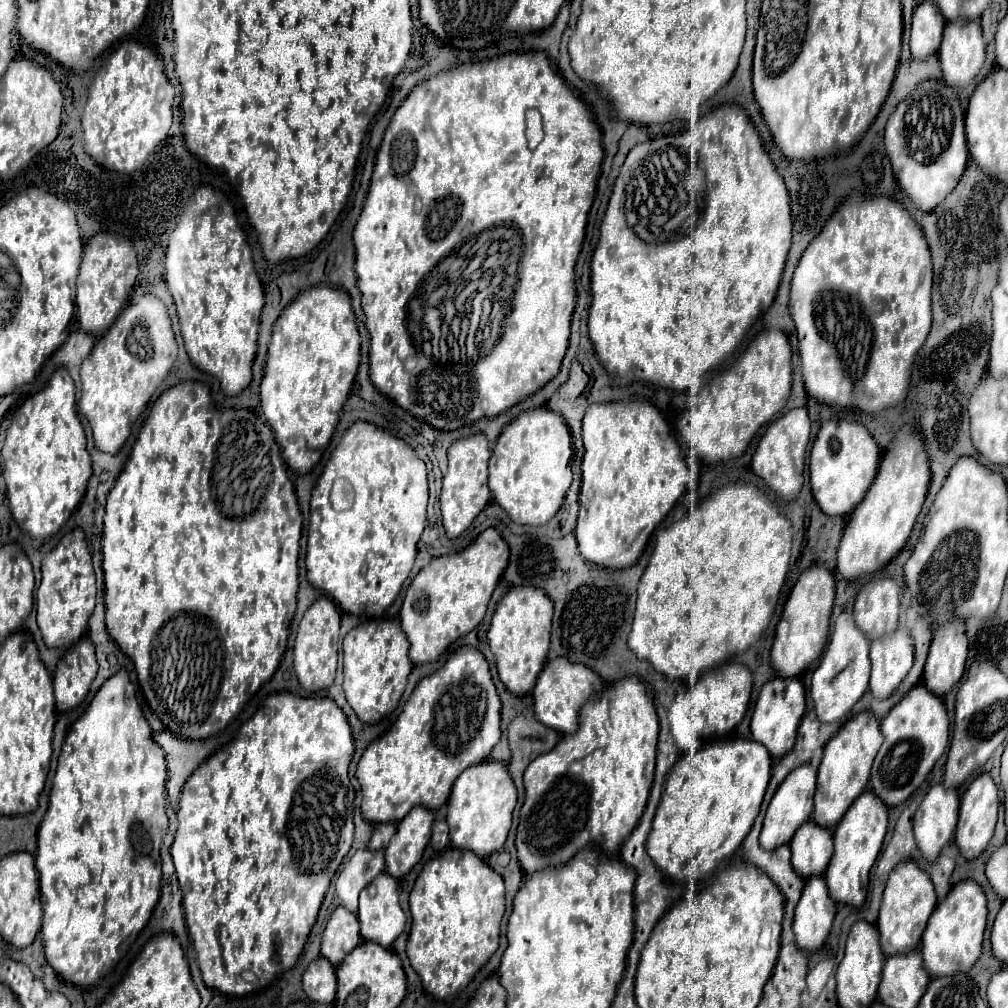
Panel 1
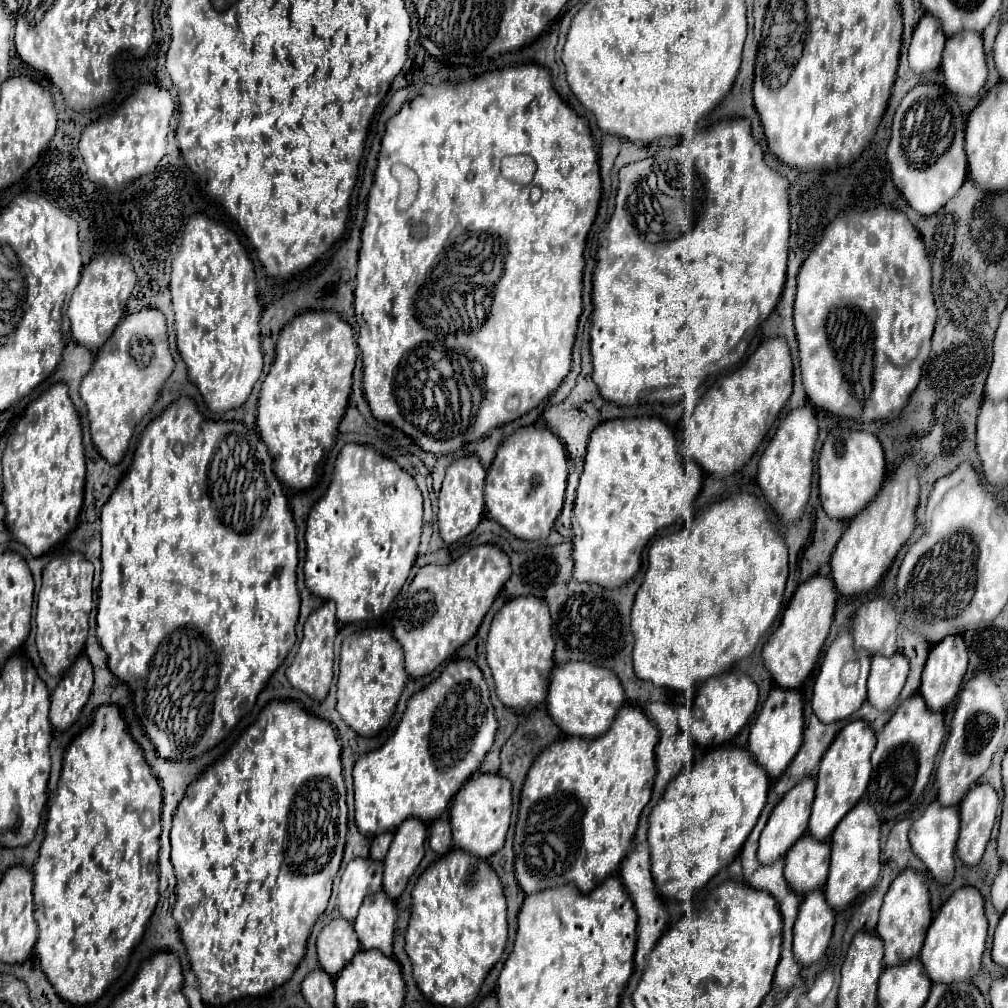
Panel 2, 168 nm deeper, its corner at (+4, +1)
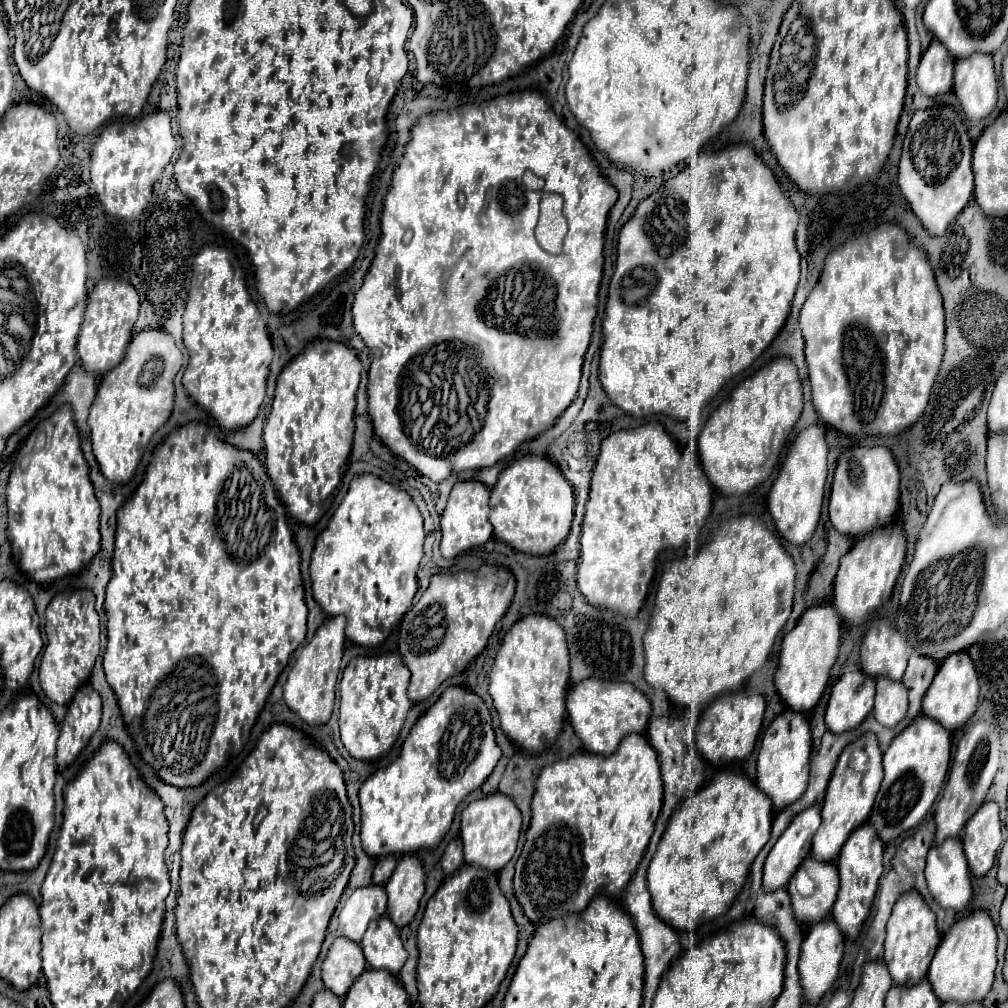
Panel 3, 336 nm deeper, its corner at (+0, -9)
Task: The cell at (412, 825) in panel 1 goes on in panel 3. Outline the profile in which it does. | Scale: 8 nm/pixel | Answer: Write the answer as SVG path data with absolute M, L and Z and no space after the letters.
M412 854L400 858L394 874L386 884L388 894L388 918L398 926L404 928L414 920L414 914L420 906L420 898L424 894L424 868L420 860Z

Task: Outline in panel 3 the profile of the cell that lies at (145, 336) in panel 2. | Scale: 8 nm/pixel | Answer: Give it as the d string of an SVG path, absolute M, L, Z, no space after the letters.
M154 328L134 334L124 360L102 378L96 400L90 408L88 424L94 456L108 480L118 484L132 480L150 438L160 426L166 424L172 414L172 380L180 366L182 352L174 344L174 338L168 332Z

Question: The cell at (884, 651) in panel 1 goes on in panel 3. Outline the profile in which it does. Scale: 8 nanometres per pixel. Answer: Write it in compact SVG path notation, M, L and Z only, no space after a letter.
M876 678L876 704L874 718L882 726L896 726L908 710L908 692L902 682Z

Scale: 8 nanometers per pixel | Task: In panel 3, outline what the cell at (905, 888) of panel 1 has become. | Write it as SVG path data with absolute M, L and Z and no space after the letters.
M906 892L900 896L888 920L888 936L884 944L884 962L888 964L894 984L918 984L922 978L926 978L938 944L940 934L936 930L936 914L928 908L922 896L918 892Z

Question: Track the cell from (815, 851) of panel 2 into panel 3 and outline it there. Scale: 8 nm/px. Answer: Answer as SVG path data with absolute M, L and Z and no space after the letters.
M808 856L802 866L802 876L792 876L788 884L788 894L792 898L792 910L800 924L818 924L824 920L832 904L836 902L836 892L840 890L840 880L834 864L818 862Z

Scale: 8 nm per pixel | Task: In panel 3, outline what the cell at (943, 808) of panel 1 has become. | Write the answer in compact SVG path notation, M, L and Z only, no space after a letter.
M948 838L940 846L932 846L928 852L926 880L932 898L944 910L966 910L972 898L972 882L958 838Z

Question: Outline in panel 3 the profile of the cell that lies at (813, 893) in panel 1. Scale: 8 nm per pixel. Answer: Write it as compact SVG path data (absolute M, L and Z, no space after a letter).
M830 916L824 918L820 924L814 924L808 930L808 936L802 944L802 956L800 956L800 962L798 962L802 996L808 1004L818 1004L822 1000L822 996L832 988L832 984L838 978L842 954L844 954L844 938L842 938L836 922Z

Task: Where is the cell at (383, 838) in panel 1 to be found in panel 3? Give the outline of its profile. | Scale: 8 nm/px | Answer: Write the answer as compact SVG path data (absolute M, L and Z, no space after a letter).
M386 856L382 860L376 862L376 868L374 868L374 876L372 876L372 884L386 884L388 878L392 876L394 868L396 868L396 856Z

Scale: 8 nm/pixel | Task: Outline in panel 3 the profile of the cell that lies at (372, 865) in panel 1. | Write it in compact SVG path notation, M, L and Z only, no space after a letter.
M370 884L366 888L358 888L346 900L346 904L338 916L338 922L340 922L344 936L360 944L370 920L384 916L386 900L388 900L388 896L384 892L384 886Z

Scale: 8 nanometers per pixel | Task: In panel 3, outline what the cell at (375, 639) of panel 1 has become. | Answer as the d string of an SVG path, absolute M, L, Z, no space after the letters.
M400 654L352 658L340 680L340 740L348 754L362 762L386 756L396 742L412 702L406 696L410 672Z

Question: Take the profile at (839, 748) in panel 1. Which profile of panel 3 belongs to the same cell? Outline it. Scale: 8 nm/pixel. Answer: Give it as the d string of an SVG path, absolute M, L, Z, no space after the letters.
M864 734L856 742L848 744L848 748L844 748L832 772L822 806L822 824L812 844L812 856L816 856L816 860L824 862L836 860L840 848L844 846L844 840L848 840L848 836L856 830L856 826L868 820L880 782L882 782L882 750L874 734Z

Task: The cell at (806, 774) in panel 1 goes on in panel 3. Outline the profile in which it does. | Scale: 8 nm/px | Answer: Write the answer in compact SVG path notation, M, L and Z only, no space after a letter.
M814 804L800 812L784 830L764 862L764 888L768 888L768 892L788 884L792 872L800 866L800 860L810 854L812 836L816 834L820 822L820 806Z

